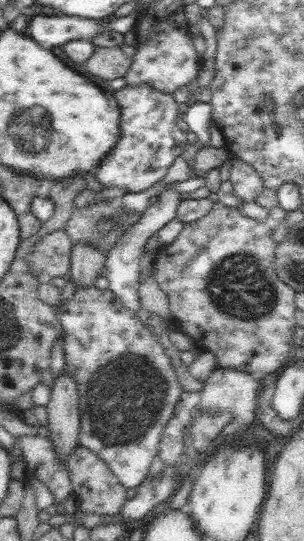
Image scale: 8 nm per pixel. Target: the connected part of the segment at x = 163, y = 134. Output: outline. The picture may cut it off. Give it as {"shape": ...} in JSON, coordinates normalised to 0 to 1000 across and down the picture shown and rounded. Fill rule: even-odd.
{"shape":[[[470,155],[464,161],[418,157],[398,166],[375,168],[372,174],[398,209],[398,222],[391,222],[398,259],[378,264],[365,285],[352,287],[336,301],[326,301],[299,318],[316,325],[332,344],[345,344],[345,349],[375,344],[411,349],[418,357],[480,353],[549,322],[569,296],[615,274],[628,253],[586,233],[595,214],[572,174],[530,172],[490,155]]]}

